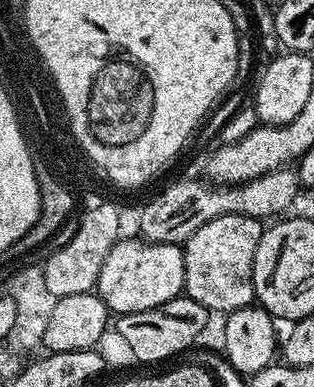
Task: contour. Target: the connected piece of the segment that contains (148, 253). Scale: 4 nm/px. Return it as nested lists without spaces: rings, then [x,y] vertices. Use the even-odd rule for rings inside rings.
[[[137,236],[122,237],[115,248],[107,252],[107,260],[103,260],[95,293],[105,301],[107,309],[117,316],[167,304],[173,298],[182,297],[185,288],[184,255],[184,249],[171,242],[147,242]]]

